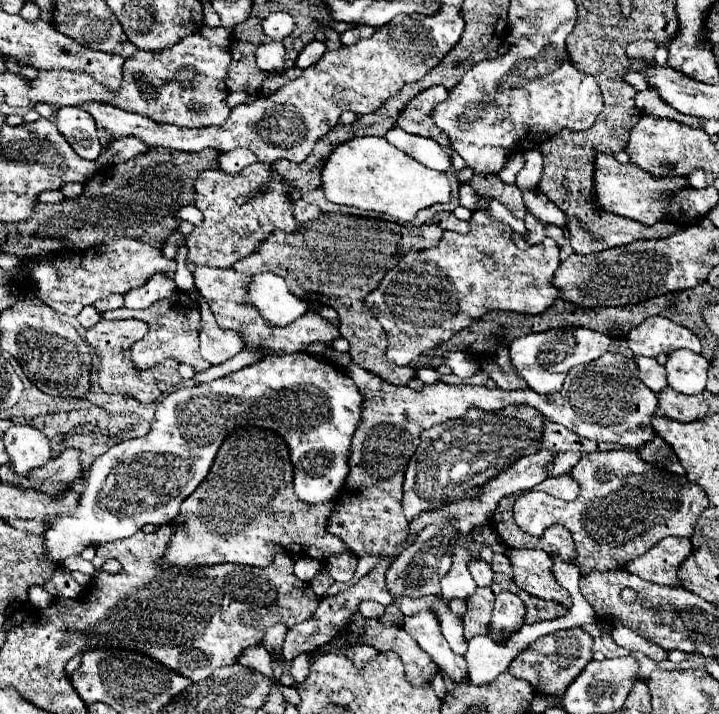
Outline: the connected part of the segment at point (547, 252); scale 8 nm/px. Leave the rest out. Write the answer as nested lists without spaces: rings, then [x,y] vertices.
[[[475,211],[471,217],[471,231],[467,235],[443,231],[439,247],[407,253],[397,263],[397,267],[385,275],[385,279],[365,299],[365,303],[373,309],[387,333],[387,359],[399,361],[399,365],[409,365],[411,361],[449,341],[457,331],[469,327],[475,319],[493,309],[527,315],[537,315],[549,309],[561,295],[559,289],[551,283],[560,263],[560,252],[555,241],[543,239],[539,244],[519,249],[513,243],[513,229],[507,223],[491,219],[487,211]]]

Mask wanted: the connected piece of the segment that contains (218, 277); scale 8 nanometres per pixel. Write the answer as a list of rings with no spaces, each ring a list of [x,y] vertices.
[[[187,261],[187,267],[191,269],[191,273],[193,273],[193,277],[195,277],[195,287],[199,289],[199,293],[201,293],[203,297],[209,297],[209,305],[211,305],[211,311],[213,311],[213,315],[215,315],[219,327],[221,327],[221,329],[231,329],[231,331],[235,331],[237,335],[241,335],[245,349],[263,353],[261,359],[265,359],[265,357],[273,357],[273,355],[287,355],[287,353],[305,351],[305,349],[307,349],[311,343],[315,343],[315,341],[327,343],[340,336],[338,328],[327,323],[322,317],[317,317],[317,313],[313,313],[313,311],[305,313],[303,317],[299,317],[297,321],[293,321],[293,323],[287,325],[287,327],[281,327],[281,329],[277,329],[277,327],[269,327],[269,325],[265,325],[265,321],[261,321],[261,315],[249,305],[249,301],[243,299],[243,297],[245,297],[245,285],[249,285],[249,277],[247,277],[247,275],[241,275],[241,273],[237,273],[237,271],[233,271],[233,269],[195,267],[195,265],[189,265],[189,261]]]

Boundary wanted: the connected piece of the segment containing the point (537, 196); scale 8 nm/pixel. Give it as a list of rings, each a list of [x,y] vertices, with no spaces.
[[[523,191],[523,199],[525,199],[527,209],[529,209],[537,219],[541,219],[543,223],[553,223],[553,225],[557,225],[557,227],[565,227],[565,225],[567,225],[567,215],[565,215],[557,205],[553,205],[543,193]]]

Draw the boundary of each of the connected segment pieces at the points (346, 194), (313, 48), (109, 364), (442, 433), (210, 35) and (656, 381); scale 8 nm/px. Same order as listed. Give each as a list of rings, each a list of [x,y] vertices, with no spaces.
[[[375,135],[355,137],[337,145],[321,171],[321,189],[331,203],[385,213],[401,223],[413,221],[423,207],[447,203],[451,193],[445,173],[421,165],[413,157],[395,149],[385,137]]]
[[[311,41],[311,43],[307,43],[305,45],[305,49],[299,53],[299,57],[297,57],[297,67],[299,69],[307,69],[307,67],[311,67],[311,65],[315,65],[321,57],[317,57],[317,45],[319,45],[319,49],[321,51],[325,51],[325,43],[323,41]]]
[[[127,319],[127,321],[101,321],[87,331],[85,339],[91,347],[95,347],[95,355],[97,355],[95,369],[99,371],[99,385],[103,387],[105,393],[127,393],[143,403],[151,403],[167,395],[171,387],[181,383],[181,377],[177,373],[179,365],[175,361],[165,361],[165,365],[157,365],[157,369],[149,369],[149,373],[139,373],[133,361],[123,355],[123,351],[129,349],[133,341],[145,337],[145,329],[147,325],[143,321]]]
[[[509,405],[497,411],[483,411],[471,407],[463,417],[433,425],[421,433],[421,445],[413,453],[405,483],[403,483],[403,511],[405,517],[415,517],[421,511],[439,509],[453,503],[473,487],[481,487],[493,479],[501,469],[513,465],[525,455],[541,449],[545,431],[545,417],[529,405]]]
[[[203,27],[203,29],[199,29],[199,35],[215,45],[221,45],[221,47],[229,47],[229,41],[231,41],[231,33],[225,27],[217,27],[217,29]]]
[[[637,355],[635,357],[637,361],[637,367],[639,367],[639,375],[641,375],[641,381],[653,389],[655,393],[661,393],[665,389],[669,389],[669,383],[667,383],[667,373],[665,373],[665,367],[657,363],[657,359],[647,359],[647,357],[641,357]]]

